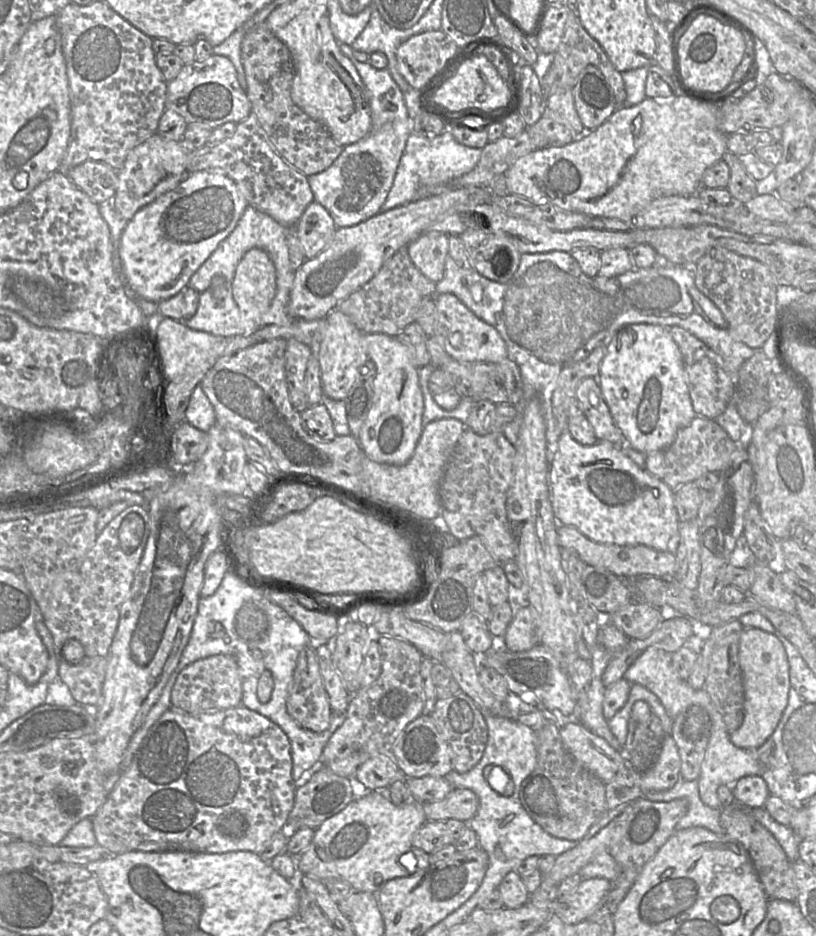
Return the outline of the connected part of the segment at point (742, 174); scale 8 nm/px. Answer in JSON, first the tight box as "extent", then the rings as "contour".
{"extent":[722,151,758,203],"contour":[[[727,151],[722,158],[730,169],[727,190],[733,201],[746,203],[758,195],[757,182],[748,174],[739,157]]]}

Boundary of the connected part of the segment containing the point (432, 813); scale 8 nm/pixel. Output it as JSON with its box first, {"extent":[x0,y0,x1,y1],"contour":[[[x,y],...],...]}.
{"extent":[422,789,479,823],"contour":[[[454,789],[442,800],[422,804],[426,821],[457,819],[469,823],[479,807],[477,795],[468,789]]]}

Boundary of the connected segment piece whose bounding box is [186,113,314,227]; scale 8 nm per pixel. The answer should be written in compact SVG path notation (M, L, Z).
M253 113L237 123L231 137L189 153L187 174L202 170L226 174L238 185L248 205L268 214L285 227L294 227L307 206L314 201L307 176L292 167L276 151Z

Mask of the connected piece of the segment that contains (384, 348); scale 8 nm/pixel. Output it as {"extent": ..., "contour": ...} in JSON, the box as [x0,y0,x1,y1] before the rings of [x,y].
{"extent":[358,333,424,465],"contour":[[[364,333],[369,360],[375,364],[372,405],[359,431],[358,442],[366,457],[379,463],[403,465],[412,457],[424,428],[422,415],[424,398],[419,384],[419,368],[411,362],[411,355],[396,337],[383,333]]]}

